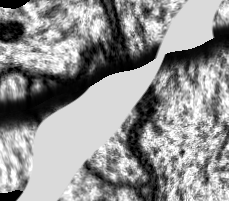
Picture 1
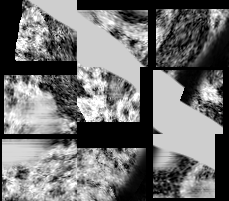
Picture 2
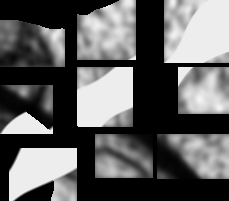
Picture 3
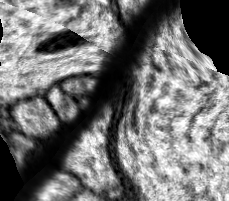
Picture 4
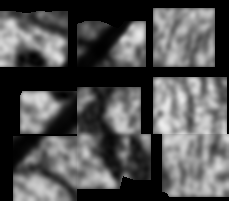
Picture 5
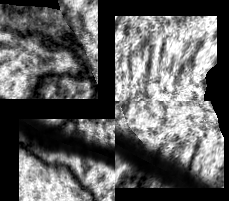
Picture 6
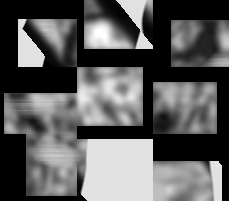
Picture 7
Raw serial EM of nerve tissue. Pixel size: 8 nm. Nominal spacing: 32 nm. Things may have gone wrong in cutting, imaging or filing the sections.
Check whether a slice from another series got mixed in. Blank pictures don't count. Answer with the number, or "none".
2

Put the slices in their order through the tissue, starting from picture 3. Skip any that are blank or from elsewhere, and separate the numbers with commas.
3, 6, 1, 5, 7, 4

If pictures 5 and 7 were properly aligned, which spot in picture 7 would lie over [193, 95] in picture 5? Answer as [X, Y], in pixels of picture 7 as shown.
[204, 128]

